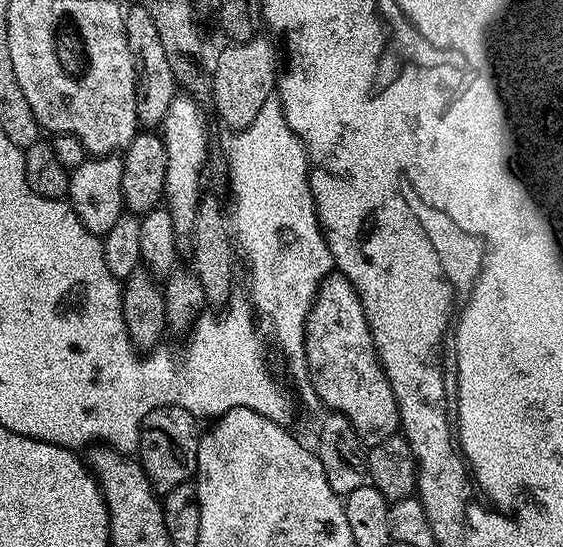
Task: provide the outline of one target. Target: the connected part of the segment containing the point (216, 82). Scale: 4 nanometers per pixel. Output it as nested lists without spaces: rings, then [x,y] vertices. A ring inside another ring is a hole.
[[[255,35],[250,41],[236,41],[228,46],[228,49],[220,51],[215,61],[215,74],[212,72],[209,77],[211,101],[220,119],[231,131],[238,131],[253,123],[257,111],[261,111],[272,96],[277,85],[277,65],[275,69],[275,49],[263,35]]]

